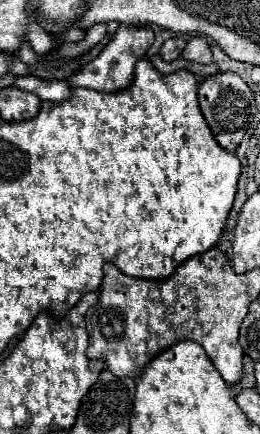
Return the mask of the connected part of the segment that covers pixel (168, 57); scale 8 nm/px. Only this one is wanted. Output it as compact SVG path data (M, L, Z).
M171 38L171 40L167 40L167 42L163 44L163 48L161 48L161 58L163 58L165 62L177 60L177 58L181 56L185 44L187 44L185 38Z

